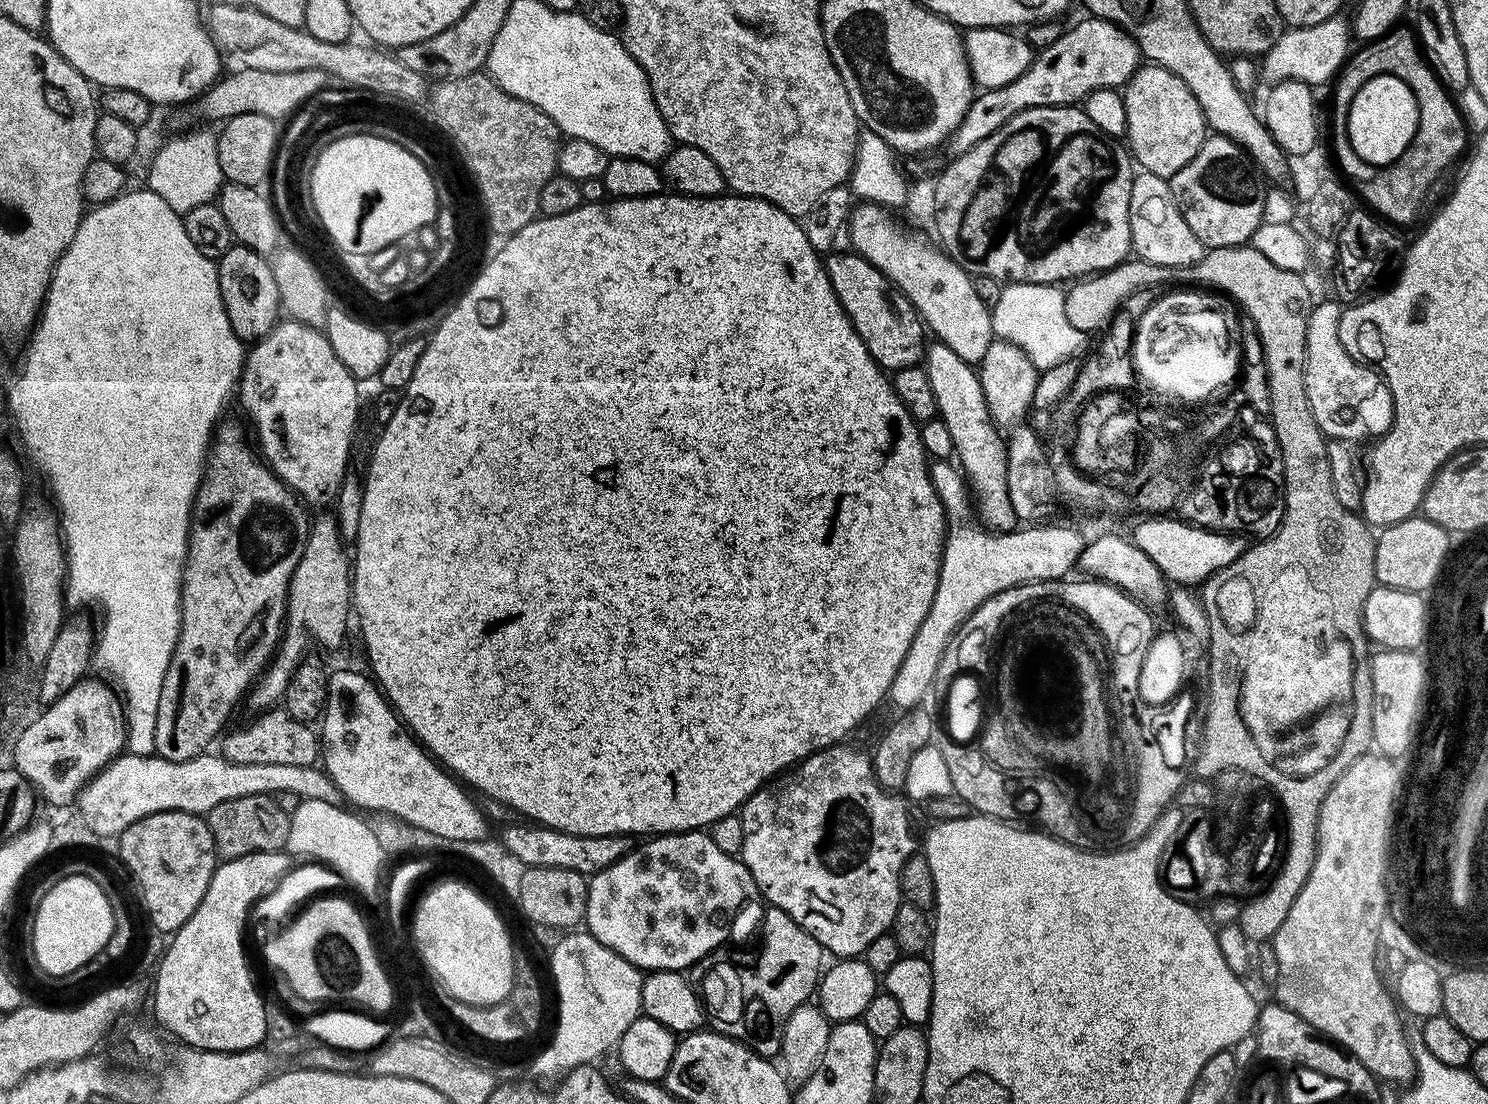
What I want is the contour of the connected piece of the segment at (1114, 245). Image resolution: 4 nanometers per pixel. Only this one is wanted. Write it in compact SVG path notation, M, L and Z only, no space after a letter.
M1114 143L1111 152L1117 156L1117 167L1110 172L1107 187L1104 192L1101 192L1096 210L1097 222L1089 225L1089 228L1084 228L1079 236L1073 237L1068 244L1060 248L1060 260L1056 260L1056 264L1048 260L1048 284L1060 286L1064 284L1063 280L1072 282L1077 278L1084 278L1089 274L1123 264L1129 259L1132 252L1130 190L1134 175L1134 161L1123 143Z

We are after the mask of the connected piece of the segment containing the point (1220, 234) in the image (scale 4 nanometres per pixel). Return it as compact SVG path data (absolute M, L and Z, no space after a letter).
M1209 135L1204 141L1204 145L1168 180L1170 190L1174 194L1174 202L1178 210L1182 210L1182 218L1186 218L1186 223L1194 234L1203 242L1205 249L1213 248L1239 248L1247 245L1251 241L1254 230L1264 223L1264 193L1265 185L1260 185L1262 176L1251 163L1249 163L1248 153L1235 144L1230 138Z

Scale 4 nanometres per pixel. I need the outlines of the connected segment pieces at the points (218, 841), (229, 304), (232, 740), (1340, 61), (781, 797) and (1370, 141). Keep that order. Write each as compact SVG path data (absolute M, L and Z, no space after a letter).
M252 795L222 802L207 814L206 819L214 838L216 853L224 860L233 860L250 853L279 852L288 844L291 817L281 810L271 795Z
M233 243L232 248L222 254L216 269L222 302L226 306L226 314L230 318L234 334L238 334L238 338L245 342L255 342L270 334L270 330L282 316L278 285L271 263L245 244Z
M283 707L261 712L245 728L236 728L223 737L222 755L230 763L282 763L310 767L318 760L318 732L315 727L290 718Z
M1337 14L1316 26L1285 29L1278 42L1261 59L1261 81L1264 80L1268 86L1275 86L1282 80L1300 80L1314 88L1318 84L1329 83L1344 66L1350 52L1350 48L1347 48L1350 24L1342 17Z
M848 742L833 744L831 748L823 748L821 752L815 752L813 756L799 761L791 770L769 780L745 802L738 813L744 835L739 859L747 866L748 872L752 875L752 884L760 887L761 894L768 899L767 903L773 908L790 914L790 918L794 918L794 922L798 922L798 926L802 926L806 934L810 934L818 941L825 953L832 955L833 952L833 957L836 958L860 958L863 957L866 946L870 946L874 938L885 935L895 922L895 914L902 901L900 875L904 863L918 852L918 836L916 840L916 832L912 829L912 812L908 806L910 806L909 801L903 795L883 788L876 781L872 758L867 751L851 748Z
M1376 76L1368 80L1352 97L1352 104L1348 107L1348 137L1358 154L1367 164L1387 166L1396 163L1400 155L1408 149L1408 143L1416 136L1418 126L1418 106L1410 86L1399 80L1397 76Z

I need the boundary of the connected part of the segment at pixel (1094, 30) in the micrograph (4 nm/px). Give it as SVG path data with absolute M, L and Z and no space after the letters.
M1089 15L1087 19L1078 21L1069 32L1068 29L1061 31L1054 46L1039 49L1031 66L1018 74L1014 82L1006 82L1006 86L1001 88L981 91L954 130L952 139L946 145L947 151L950 150L953 157L962 155L1024 110L1079 105L1094 90L1119 89L1127 84L1137 68L1141 67L1140 48L1118 25L1100 16Z

